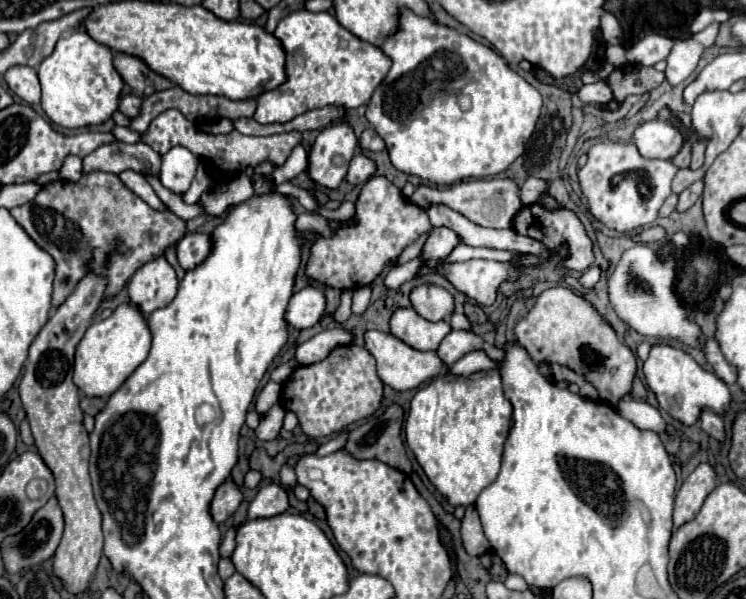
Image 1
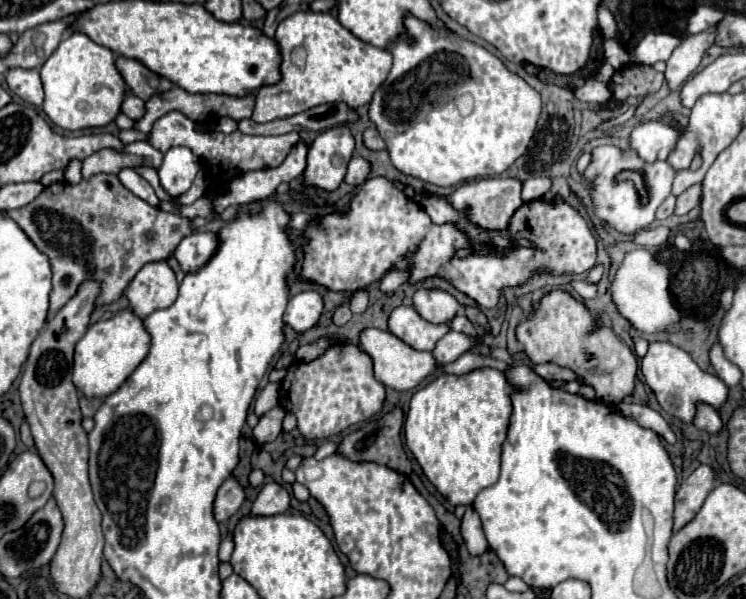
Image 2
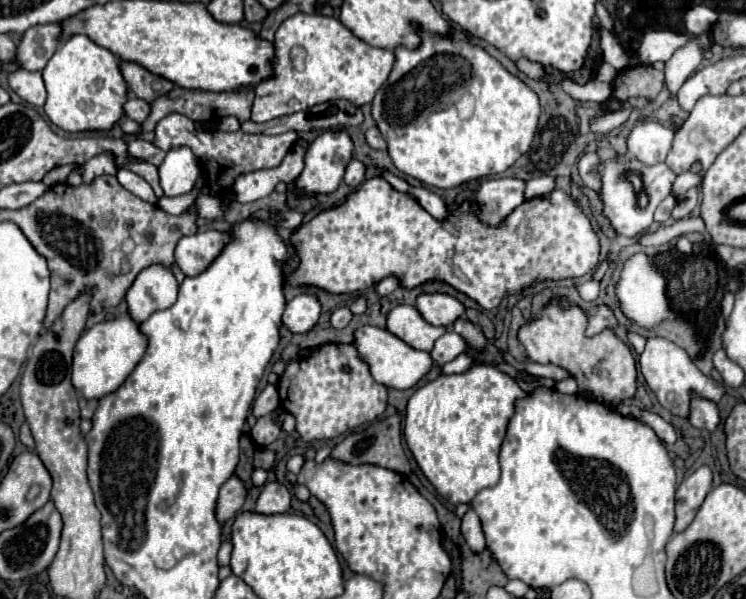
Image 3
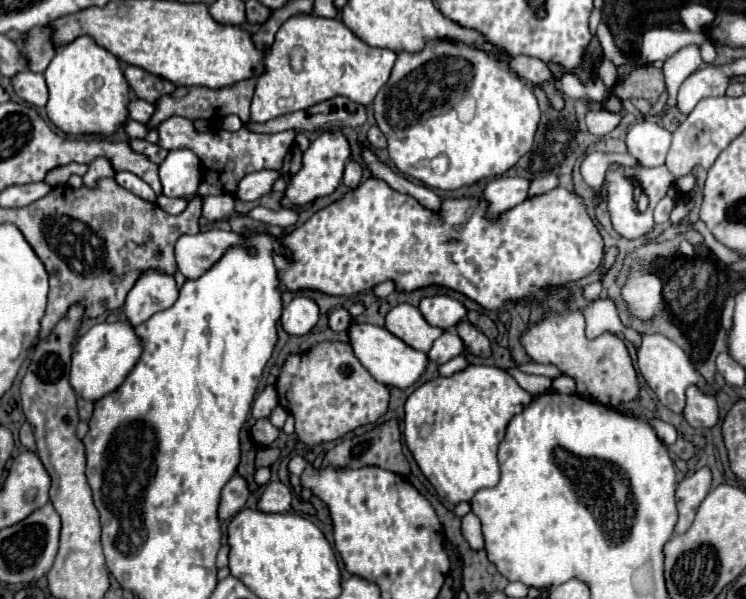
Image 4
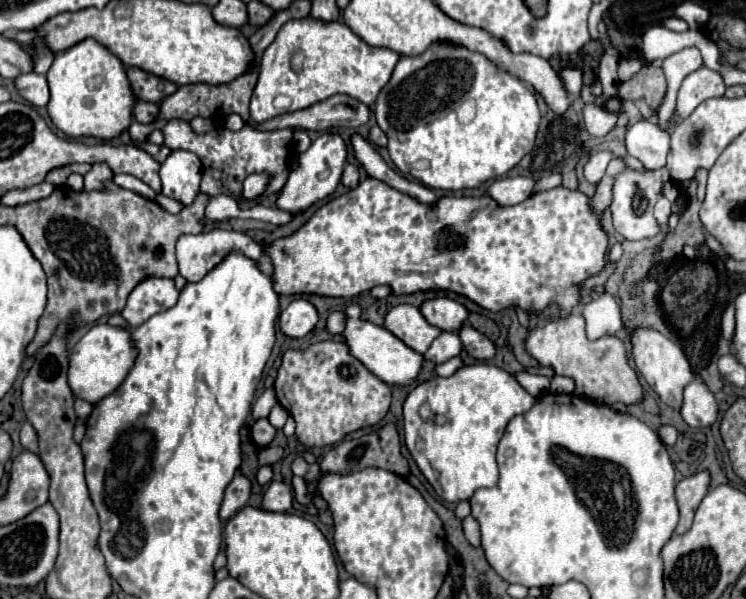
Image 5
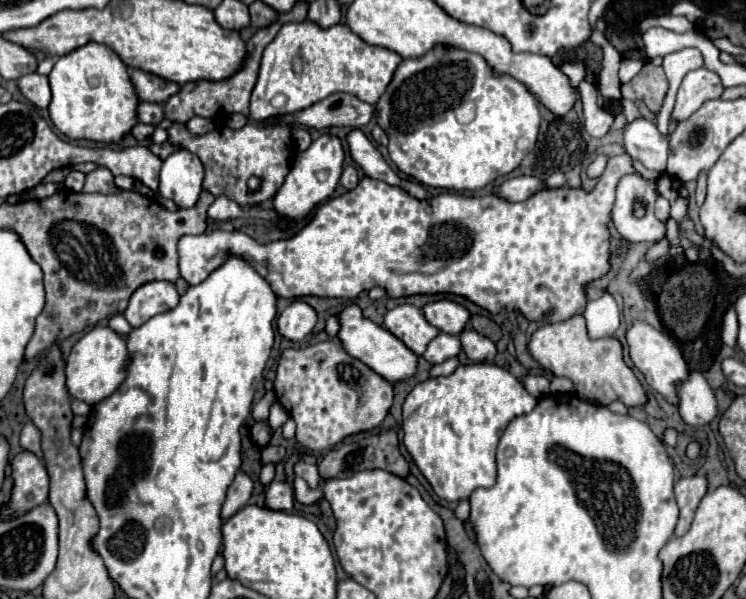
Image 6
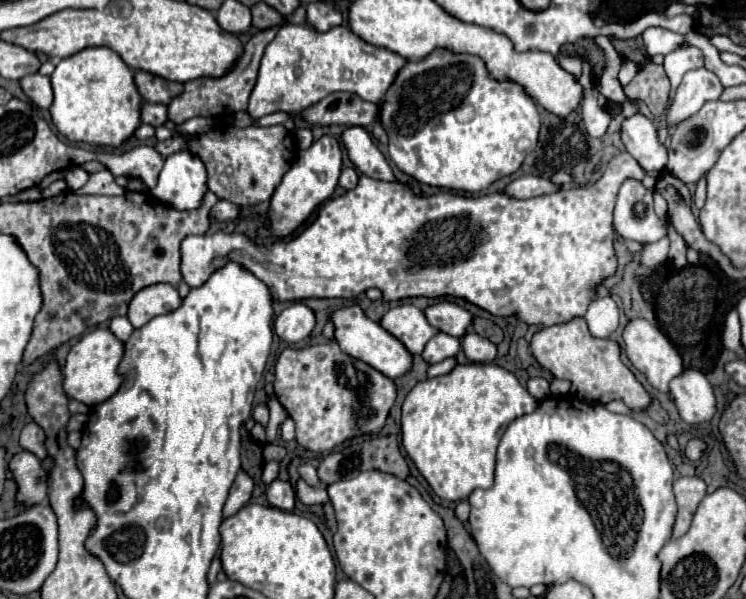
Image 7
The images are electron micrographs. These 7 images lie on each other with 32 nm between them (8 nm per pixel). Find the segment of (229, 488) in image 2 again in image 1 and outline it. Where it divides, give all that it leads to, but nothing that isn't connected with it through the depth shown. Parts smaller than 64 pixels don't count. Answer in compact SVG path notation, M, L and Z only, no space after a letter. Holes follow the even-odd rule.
M226 480L226 484L218 486L212 502L210 502L210 514L214 518L214 522L224 522L228 516L232 516L236 512L236 508L242 502L242 494L240 490L234 486L232 480Z

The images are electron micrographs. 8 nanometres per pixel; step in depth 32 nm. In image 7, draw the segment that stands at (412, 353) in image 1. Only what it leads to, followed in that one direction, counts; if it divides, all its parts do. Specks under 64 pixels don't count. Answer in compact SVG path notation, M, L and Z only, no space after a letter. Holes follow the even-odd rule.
M352 304L342 310L336 310L332 314L332 320L336 324L336 340L342 348L342 352L346 352L348 356L366 362L368 366L376 368L390 380L396 380L412 370L412 354L406 350L406 346L398 338L394 338L390 332L386 332L380 324L376 324L368 316L364 316L360 306Z

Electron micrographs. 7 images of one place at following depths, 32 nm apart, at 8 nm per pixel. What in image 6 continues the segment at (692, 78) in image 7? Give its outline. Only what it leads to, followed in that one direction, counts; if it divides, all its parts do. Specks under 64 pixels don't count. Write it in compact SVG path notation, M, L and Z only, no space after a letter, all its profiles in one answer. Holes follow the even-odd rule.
M698 68L694 72L688 72L678 88L672 120L686 120L706 100L720 98L722 92L724 92L724 86L716 72L712 72L708 68Z

